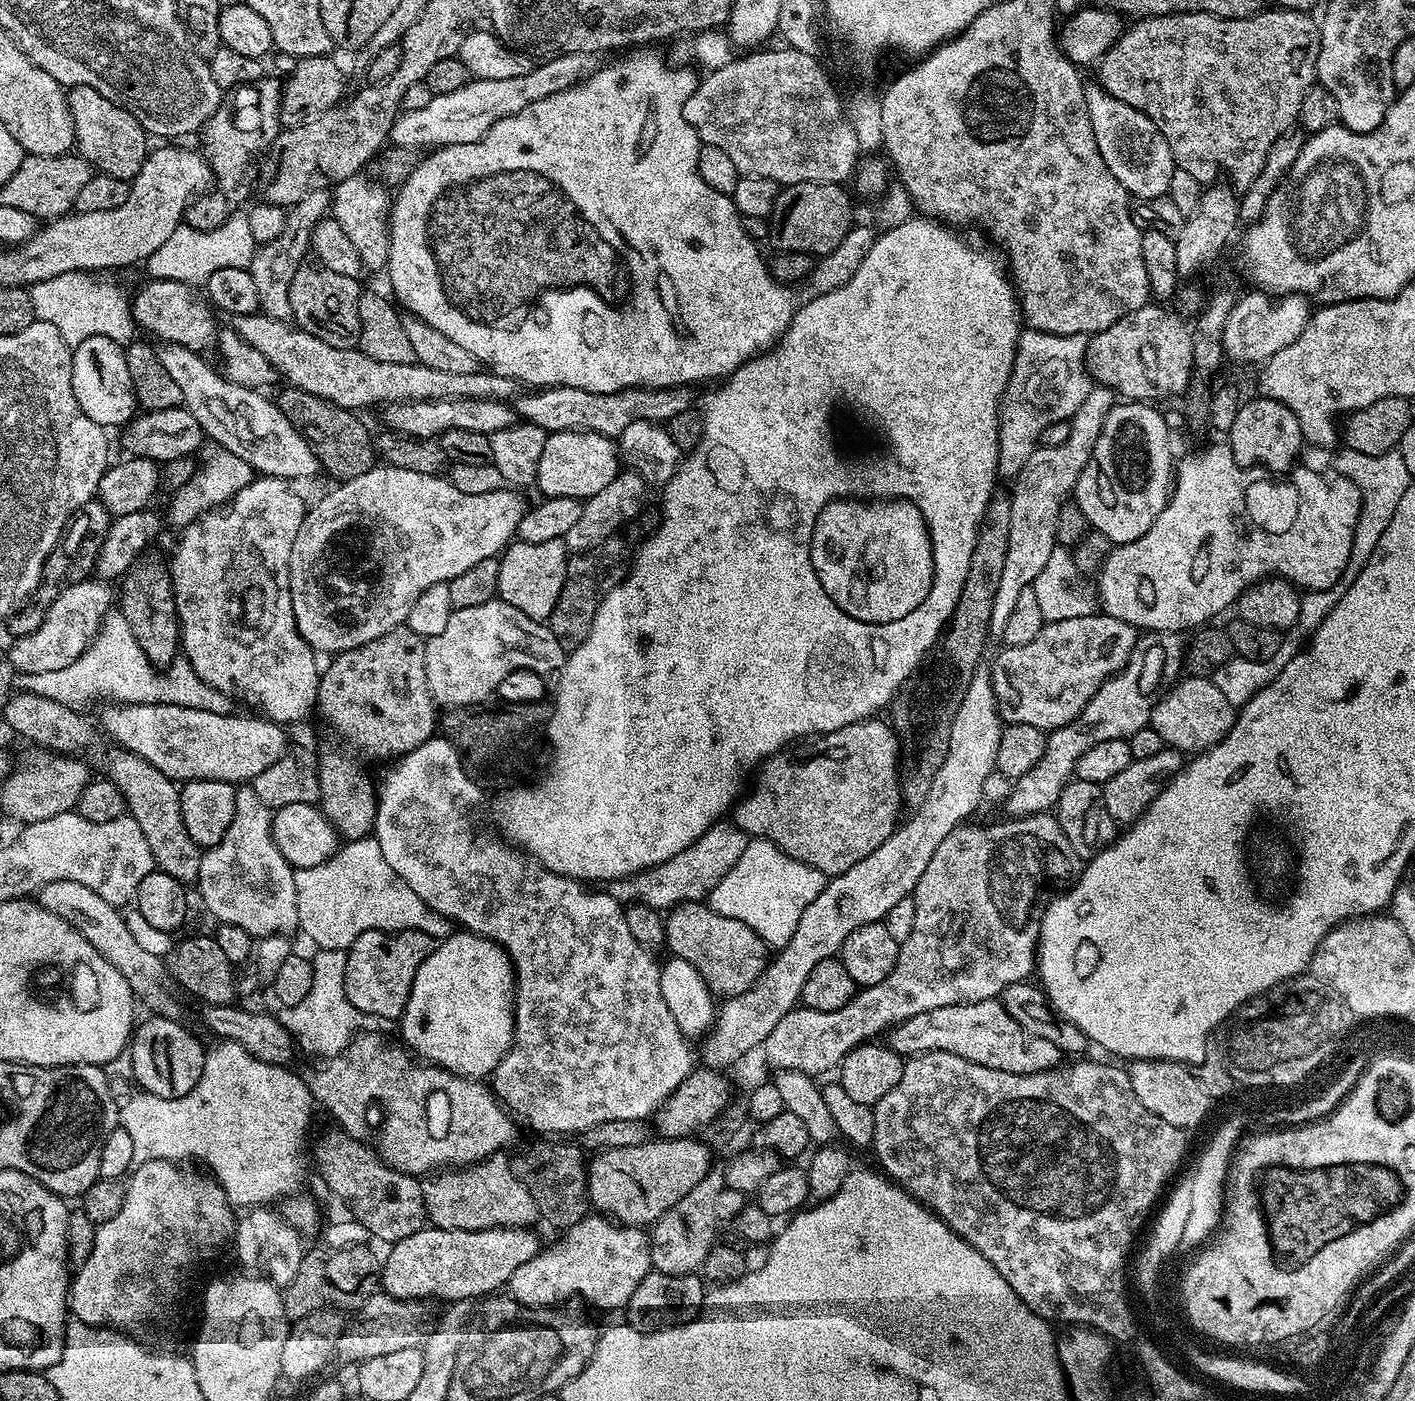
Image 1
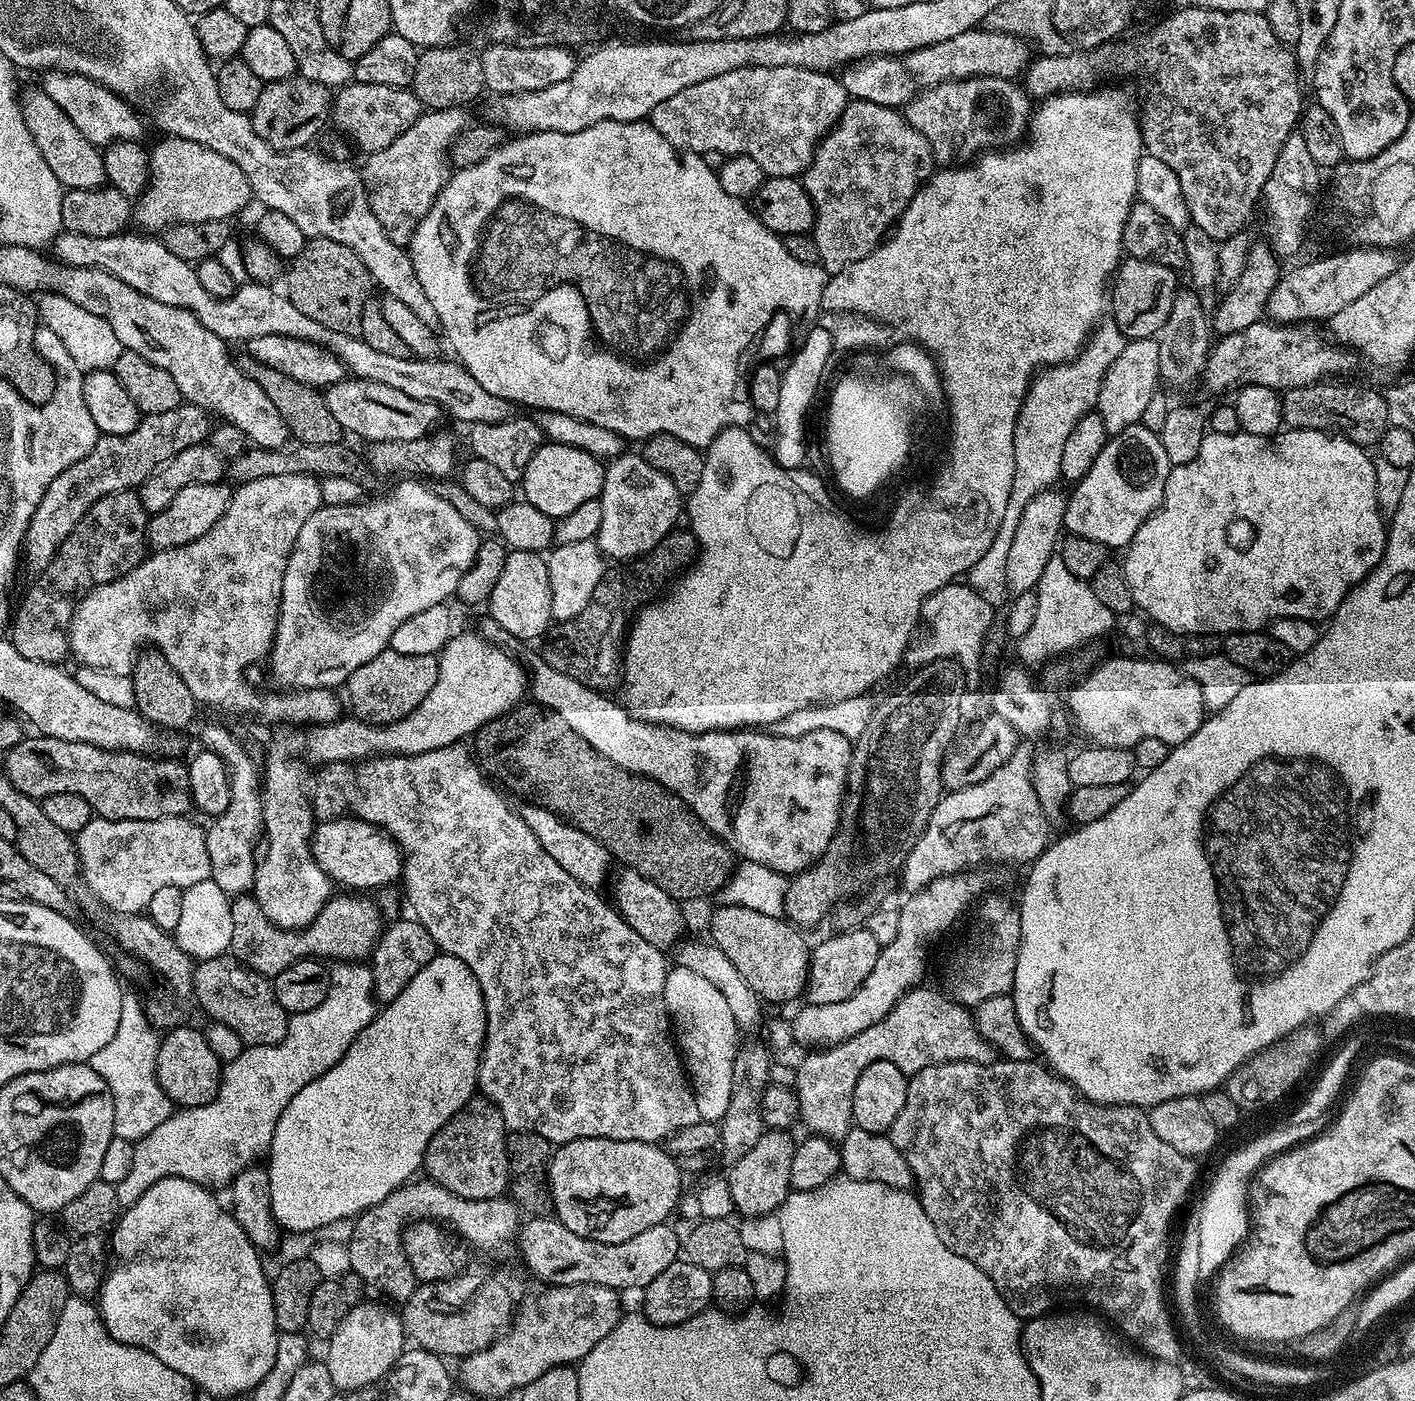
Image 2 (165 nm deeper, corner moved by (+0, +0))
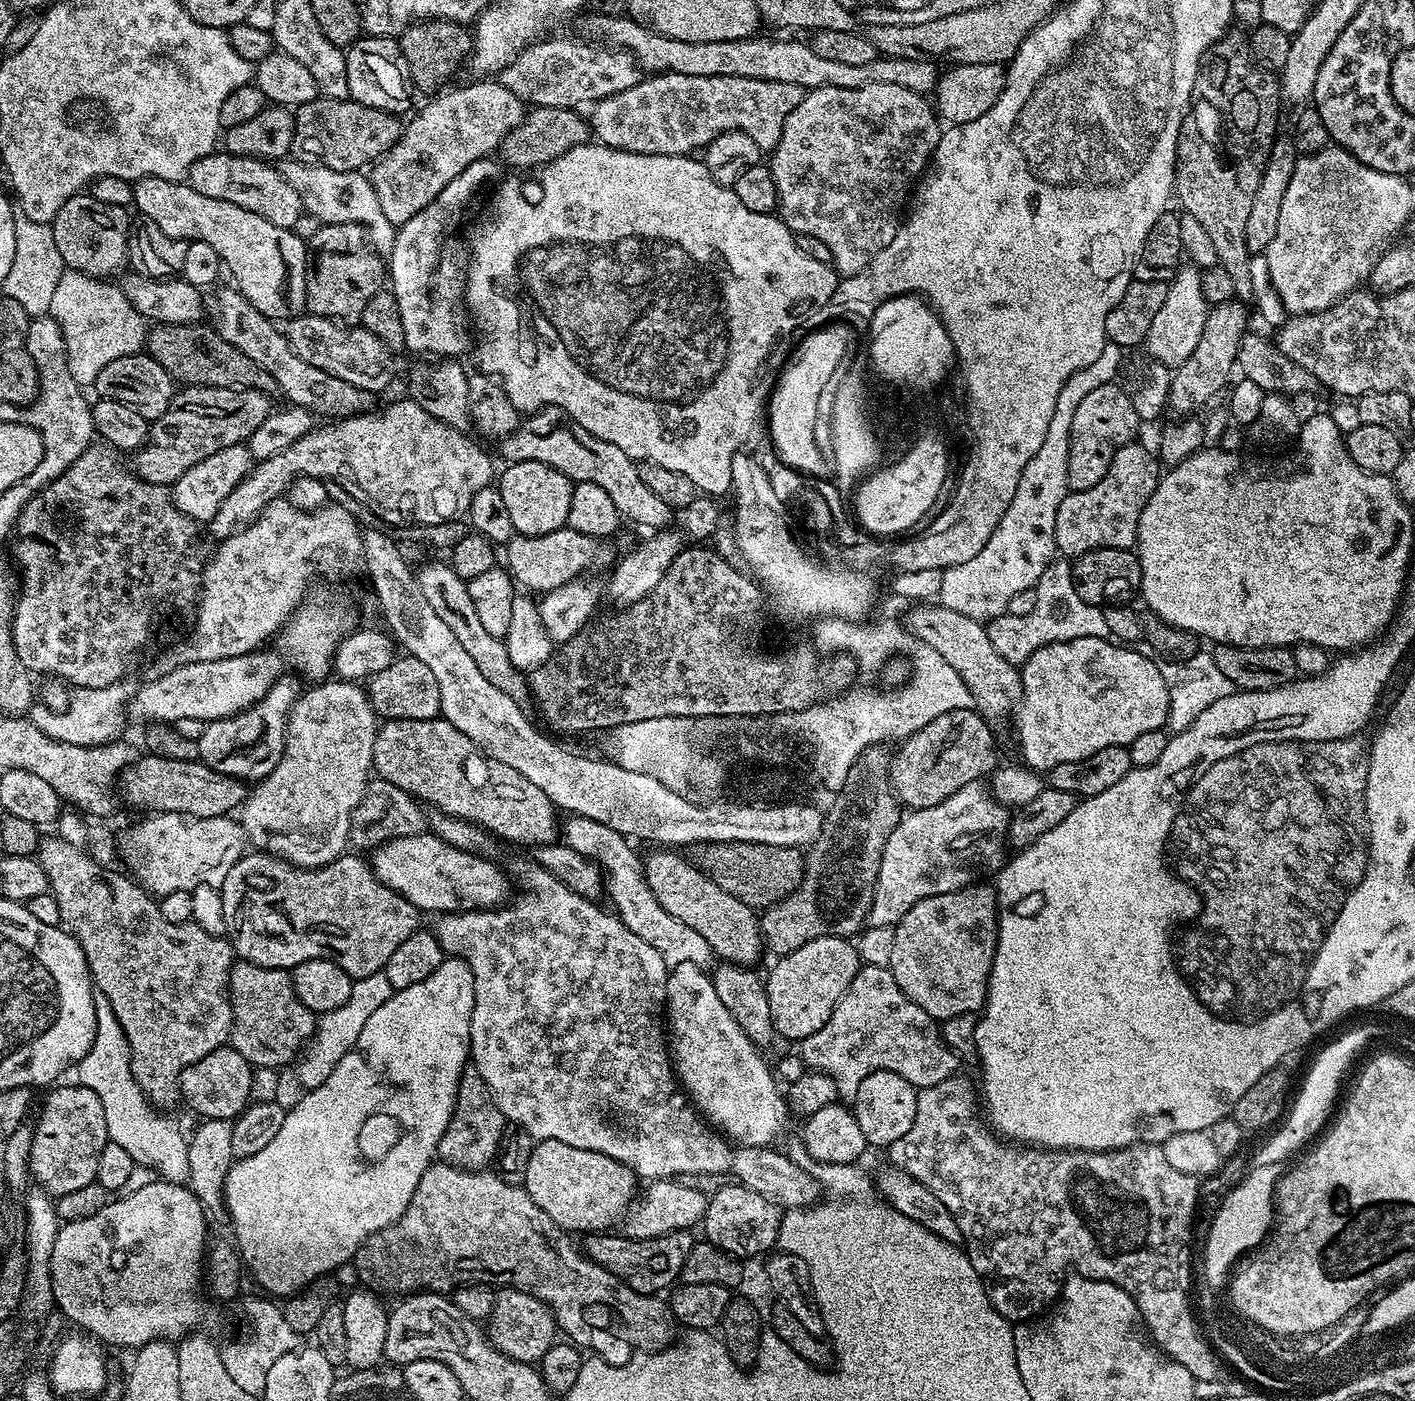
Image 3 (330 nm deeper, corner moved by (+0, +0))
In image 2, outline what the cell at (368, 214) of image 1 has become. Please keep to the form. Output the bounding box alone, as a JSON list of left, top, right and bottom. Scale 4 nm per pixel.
[362,108,470,246]

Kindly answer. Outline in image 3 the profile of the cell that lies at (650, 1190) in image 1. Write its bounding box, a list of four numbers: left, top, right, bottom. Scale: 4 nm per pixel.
[522,1140,638,1234]

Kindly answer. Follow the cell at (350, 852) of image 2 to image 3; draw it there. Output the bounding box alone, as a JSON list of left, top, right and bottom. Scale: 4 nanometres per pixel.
[371,830,510,913]

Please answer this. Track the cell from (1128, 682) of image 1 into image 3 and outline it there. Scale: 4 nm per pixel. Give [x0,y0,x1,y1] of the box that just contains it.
[867,783,1009,926]

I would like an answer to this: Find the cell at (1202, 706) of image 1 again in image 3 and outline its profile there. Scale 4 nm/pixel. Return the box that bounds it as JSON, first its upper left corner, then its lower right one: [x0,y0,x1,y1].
[1014,638,1170,770]

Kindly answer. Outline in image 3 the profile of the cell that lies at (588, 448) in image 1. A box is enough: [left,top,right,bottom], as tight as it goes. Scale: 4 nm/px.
[498,462,573,536]

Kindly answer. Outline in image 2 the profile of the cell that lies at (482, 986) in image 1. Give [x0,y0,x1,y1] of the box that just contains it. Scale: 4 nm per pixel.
[266,954,486,1233]

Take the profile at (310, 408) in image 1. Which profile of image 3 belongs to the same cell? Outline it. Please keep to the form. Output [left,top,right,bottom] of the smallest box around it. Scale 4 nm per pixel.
[146,323,277,394]

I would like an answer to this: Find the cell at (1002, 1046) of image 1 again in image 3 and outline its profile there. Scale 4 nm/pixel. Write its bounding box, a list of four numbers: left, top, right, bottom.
[798,964,962,1102]

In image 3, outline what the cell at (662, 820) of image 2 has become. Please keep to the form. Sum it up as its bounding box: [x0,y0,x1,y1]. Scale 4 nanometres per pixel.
[698,842,805,910]

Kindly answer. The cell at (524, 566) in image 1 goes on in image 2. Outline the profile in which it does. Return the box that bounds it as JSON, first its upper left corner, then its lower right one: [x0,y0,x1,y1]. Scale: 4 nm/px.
[486,551,553,641]

